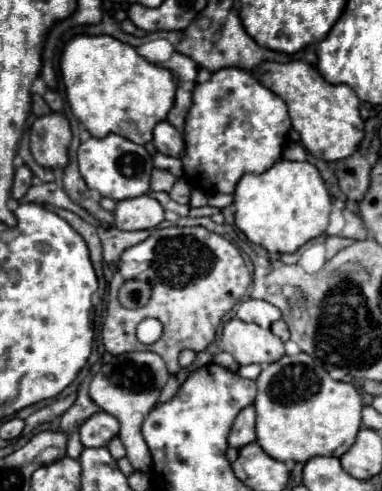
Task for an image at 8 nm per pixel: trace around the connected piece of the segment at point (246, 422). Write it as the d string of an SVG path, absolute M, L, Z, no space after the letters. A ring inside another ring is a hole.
M246 406L234 420L230 436L228 436L228 446L232 448L242 448L250 442L256 440L256 430L254 430L254 420L256 420L256 412L252 406Z

